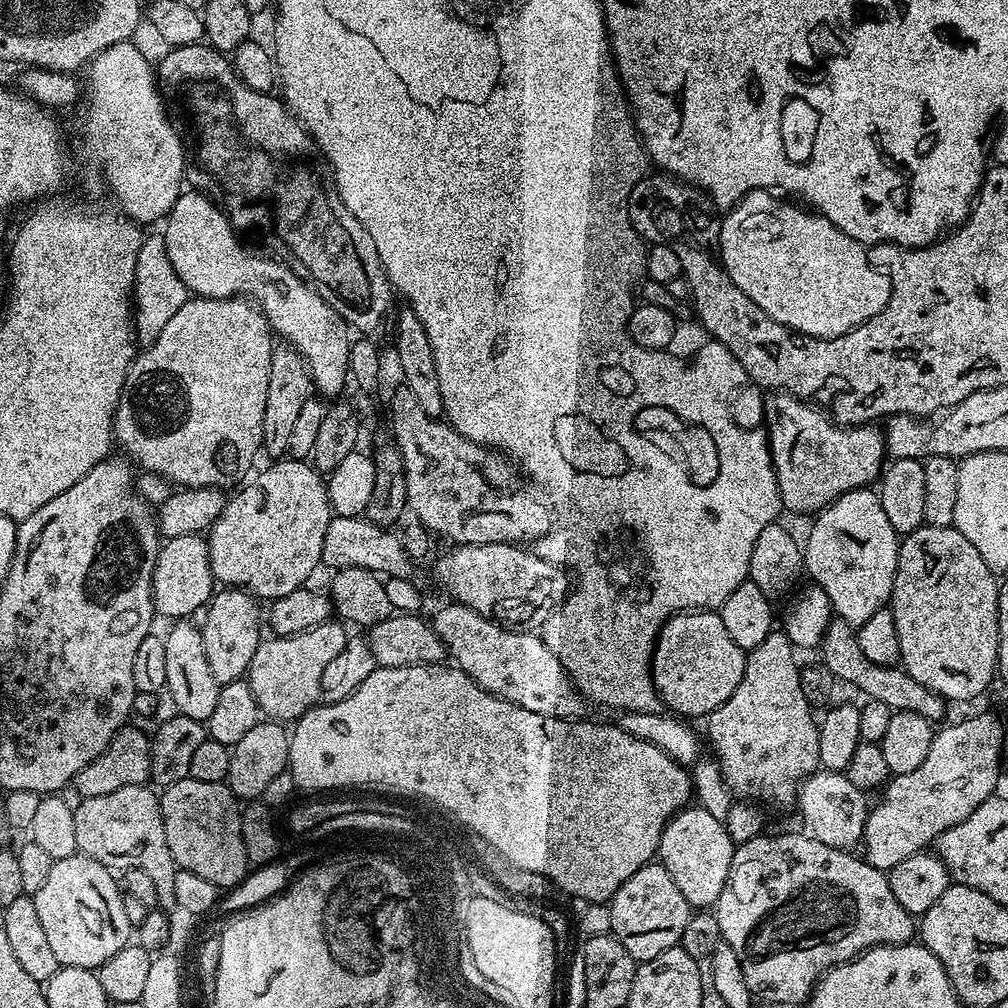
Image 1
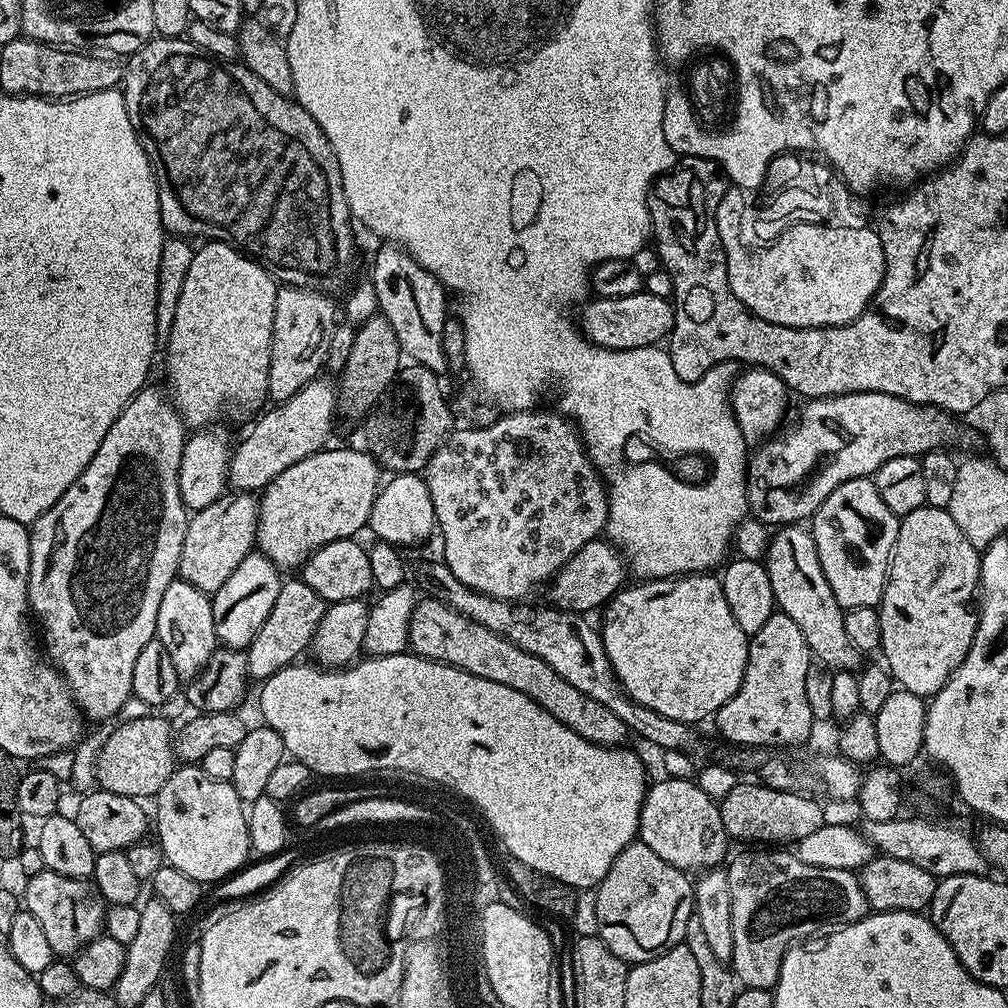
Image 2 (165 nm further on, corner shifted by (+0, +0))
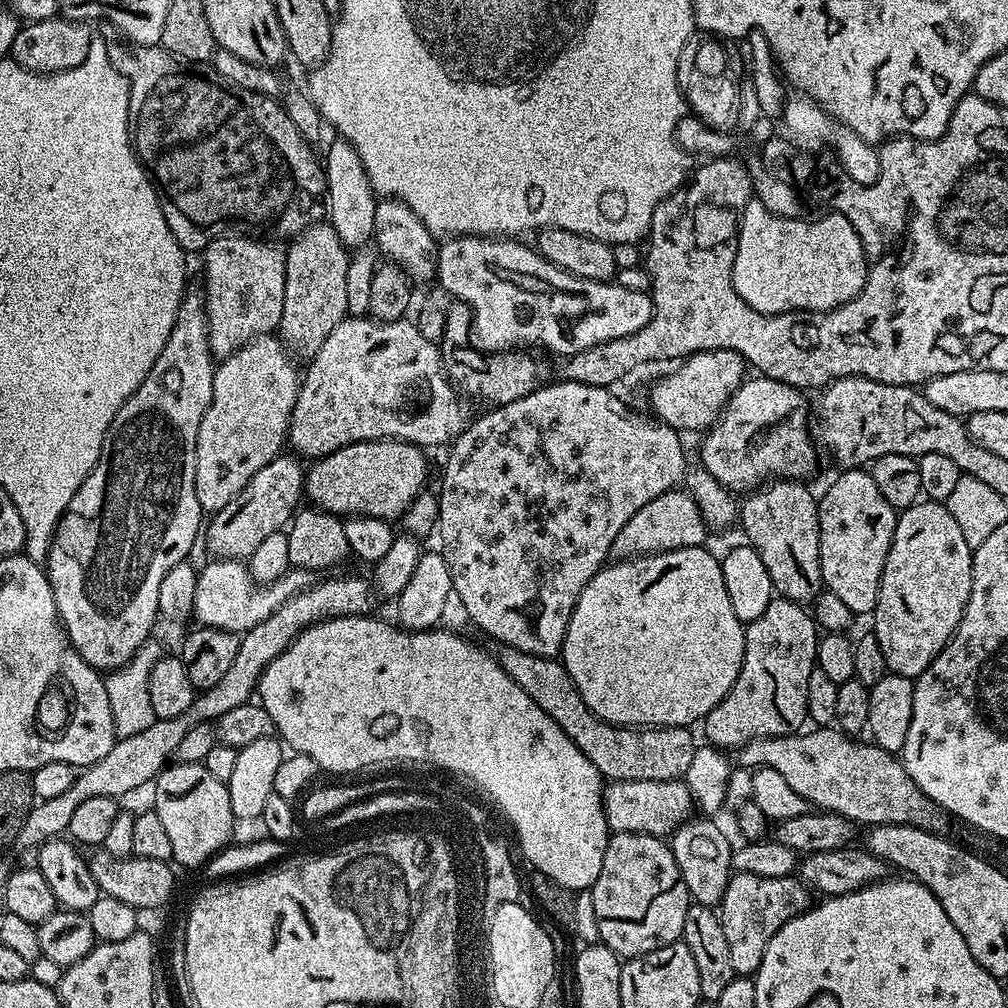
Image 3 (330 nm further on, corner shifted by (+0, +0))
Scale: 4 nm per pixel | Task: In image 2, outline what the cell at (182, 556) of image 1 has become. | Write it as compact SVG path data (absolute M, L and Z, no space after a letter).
M229 491L210 506L191 513L186 526L186 542L182 542L179 579L185 580L198 590L215 594L238 570L238 562L254 550L256 527L260 521L260 506L257 497L250 492Z

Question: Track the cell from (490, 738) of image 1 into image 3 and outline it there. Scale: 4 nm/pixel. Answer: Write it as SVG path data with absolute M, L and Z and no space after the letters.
M361 614L359 616L335 616L332 620L323 620L312 624L302 634L296 636L296 640L260 676L258 685L258 700L263 704L266 714L270 714L272 727L278 733L279 739L292 752L301 752L310 758L325 773L327 772L356 772L367 764L392 764L400 756L414 762L435 762L445 764L452 770L468 772L470 778L478 781L480 786L487 786L492 791L494 800L501 804L505 821L512 823L516 831L516 840L520 843L520 852L533 865L535 871L546 874L554 882L573 890L591 889L593 882L602 874L602 858L606 858L606 846L610 829L604 813L604 790L606 781L600 771L562 734L558 722L506 674L506 670L495 655L483 652L476 644L455 636L452 632L440 632L441 630L429 630L427 632L410 632L395 623L387 624L384 620L375 620L375 615Z

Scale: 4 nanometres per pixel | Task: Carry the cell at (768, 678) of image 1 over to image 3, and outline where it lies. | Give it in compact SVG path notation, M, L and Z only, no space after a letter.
M773 598L762 610L762 618L747 621L742 670L722 702L704 717L705 741L721 750L736 750L751 740L801 731L808 720L806 682L817 667L817 643L818 625L813 613L795 600Z

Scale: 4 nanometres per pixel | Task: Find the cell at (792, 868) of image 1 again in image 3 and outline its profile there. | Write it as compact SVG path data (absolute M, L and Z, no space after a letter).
M741 872L733 875L724 891L724 899L718 905L718 915L722 934L726 934L730 946L730 963L737 976L755 977L770 938L774 938L790 918L808 911L808 896L810 890L795 875L782 878L762 878L758 874Z

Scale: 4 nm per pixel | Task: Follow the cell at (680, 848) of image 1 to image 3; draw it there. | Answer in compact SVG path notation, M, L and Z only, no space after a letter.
M649 779L642 782L613 780L604 790L604 813L613 833L637 832L647 836L668 838L678 825L689 819L693 810L692 795L683 779L663 779L660 782Z

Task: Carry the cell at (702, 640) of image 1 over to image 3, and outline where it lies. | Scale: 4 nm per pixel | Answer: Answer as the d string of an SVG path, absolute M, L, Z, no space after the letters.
M707 547L679 548L669 552L658 552L651 556L638 556L631 560L616 560L600 569L586 582L574 610L570 614L570 622L566 626L564 645L560 648L559 659L564 669L570 674L578 694L582 694L582 702L590 706L590 710L605 724L617 726L659 726L662 728L683 728L692 723L703 721L705 716L722 702L722 698L734 686L738 674L742 670L744 657L745 625L734 614L734 606L730 606L730 594L726 594L726 582L722 578L722 566L717 557L707 552Z

